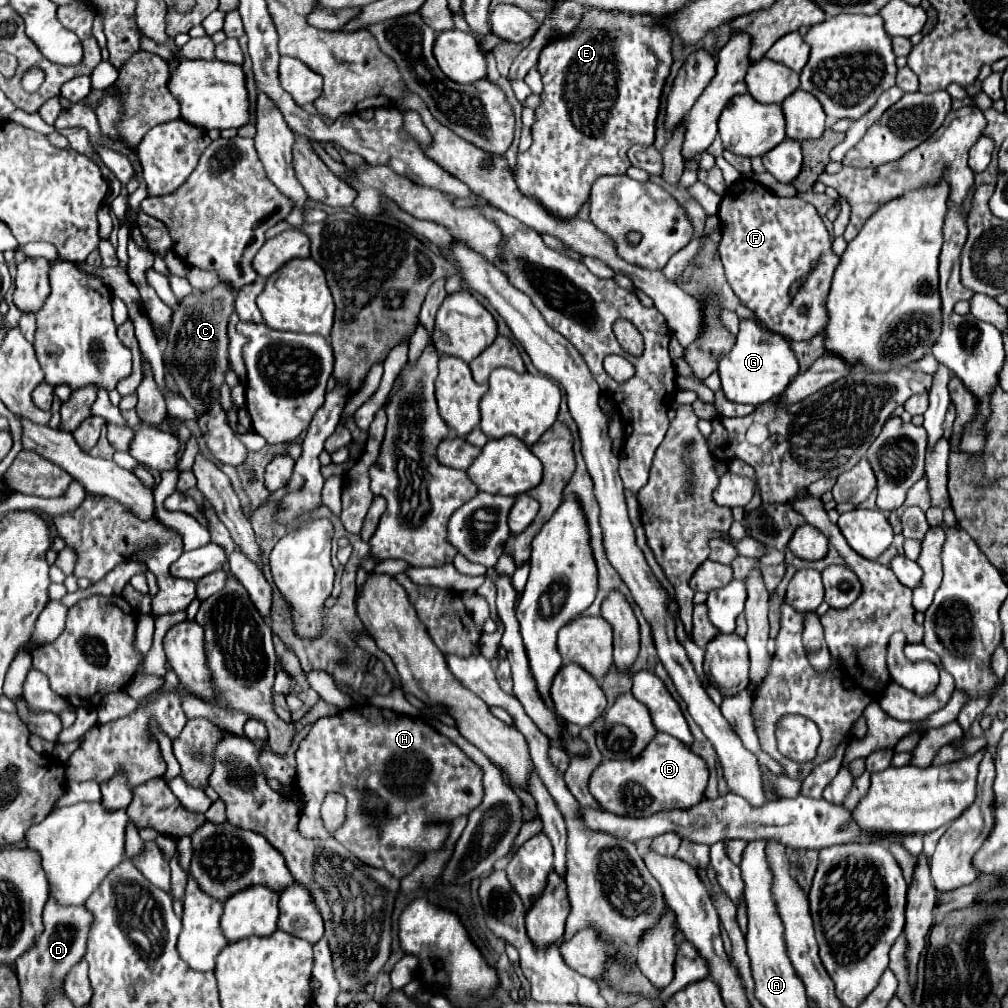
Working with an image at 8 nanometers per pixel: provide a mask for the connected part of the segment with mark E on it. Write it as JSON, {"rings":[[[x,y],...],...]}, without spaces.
{"rings":[[[588,9],[588,13],[584,13],[584,25],[580,25],[580,29],[576,29],[576,33],[572,33],[572,37],[556,37],[556,41],[550,41],[548,45],[544,45],[544,49],[540,51],[538,57],[538,65],[536,69],[542,75],[542,83],[544,83],[544,91],[540,95],[540,105],[536,107],[536,121],[532,125],[532,139],[534,143],[530,145],[530,149],[526,153],[518,153],[516,159],[516,183],[518,189],[524,195],[532,195],[536,197],[552,215],[568,219],[568,217],[576,217],[576,213],[580,211],[582,203],[586,203],[588,193],[590,193],[590,185],[594,183],[596,177],[600,175],[626,175],[628,167],[630,167],[630,159],[628,159],[628,149],[632,145],[652,145],[654,143],[654,133],[656,133],[656,117],[658,117],[658,109],[660,109],[660,97],[662,97],[662,89],[664,83],[670,75],[670,67],[672,67],[672,33],[668,33],[668,29],[660,29],[660,25],[656,25],[656,17],[644,13],[644,15],[632,15],[632,13],[612,13],[612,11],[604,11],[604,9]]]}

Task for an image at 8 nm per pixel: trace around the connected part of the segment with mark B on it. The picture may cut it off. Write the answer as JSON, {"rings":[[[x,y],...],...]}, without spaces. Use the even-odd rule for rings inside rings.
{"rings":[[[658,733],[636,759],[624,761],[602,761],[588,781],[592,797],[608,813],[622,817],[650,817],[660,809],[688,809],[696,801],[704,799],[704,789],[708,783],[708,767],[702,757],[694,755],[690,747]]]}

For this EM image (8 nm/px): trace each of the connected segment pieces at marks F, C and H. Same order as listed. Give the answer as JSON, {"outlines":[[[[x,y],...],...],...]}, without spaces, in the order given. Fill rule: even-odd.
{"outlines":[[[[738,179],[722,197],[718,217],[722,225],[722,243],[718,251],[726,269],[726,279],[740,301],[750,311],[754,311],[754,315],[758,313],[758,319],[766,329],[786,335],[790,341],[810,341],[812,337],[824,333],[824,325],[828,323],[826,297],[840,257],[832,251],[830,235],[816,207],[800,197],[778,197],[754,179]],[[814,259],[818,259],[820,265],[816,269],[810,269],[810,263]],[[798,279],[802,281],[802,285],[792,297],[790,287]]],[[[220,281],[210,291],[194,291],[180,299],[172,313],[172,323],[164,343],[164,365],[172,375],[180,395],[198,413],[198,427],[210,453],[228,465],[240,465],[246,459],[246,447],[230,427],[228,413],[220,405],[220,387],[230,371],[228,359],[228,321],[234,313],[234,289]]],[[[360,703],[340,715],[322,717],[312,725],[296,751],[294,787],[300,795],[298,829],[302,837],[334,837],[366,865],[386,869],[396,879],[402,879],[412,873],[418,859],[378,839],[378,831],[362,813],[360,789],[366,787],[378,793],[390,815],[420,817],[420,821],[452,821],[468,815],[482,801],[482,769],[432,725],[390,709]],[[326,793],[340,793],[348,801],[346,819],[336,831],[328,831],[320,817],[320,805]]]]}

